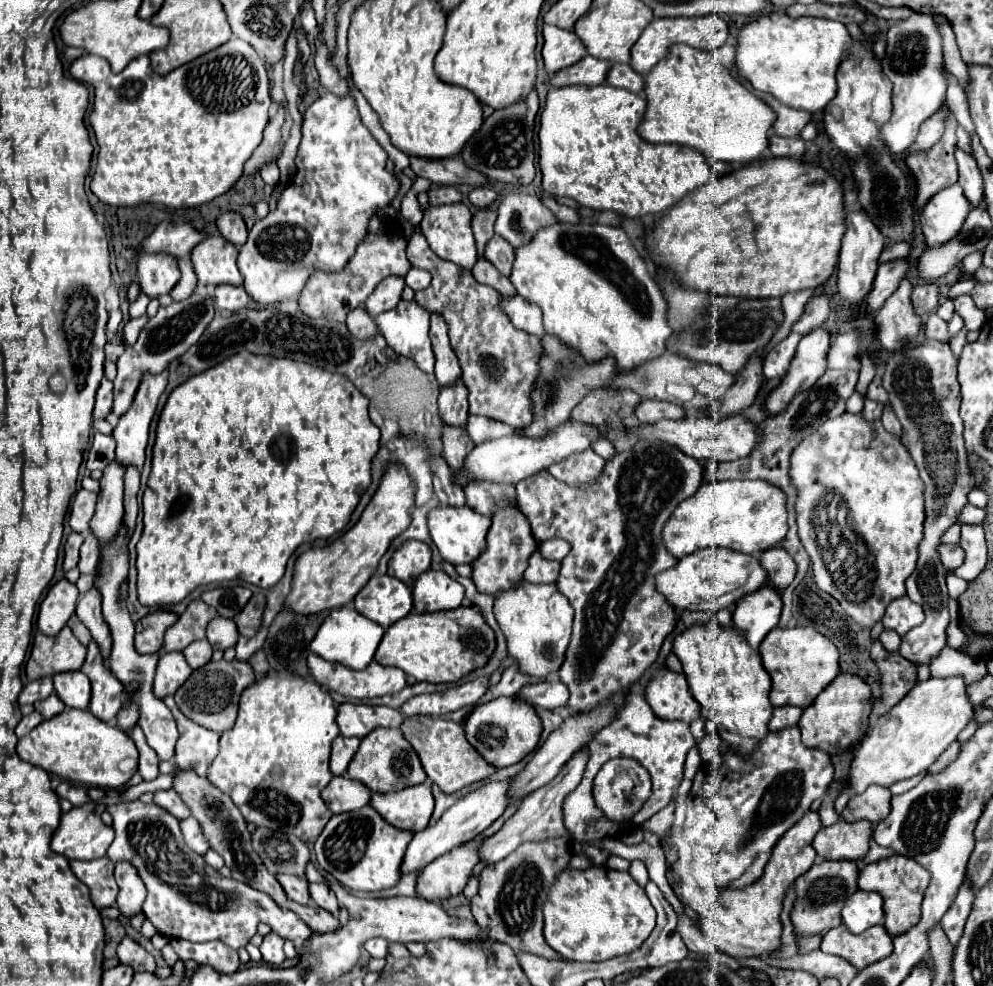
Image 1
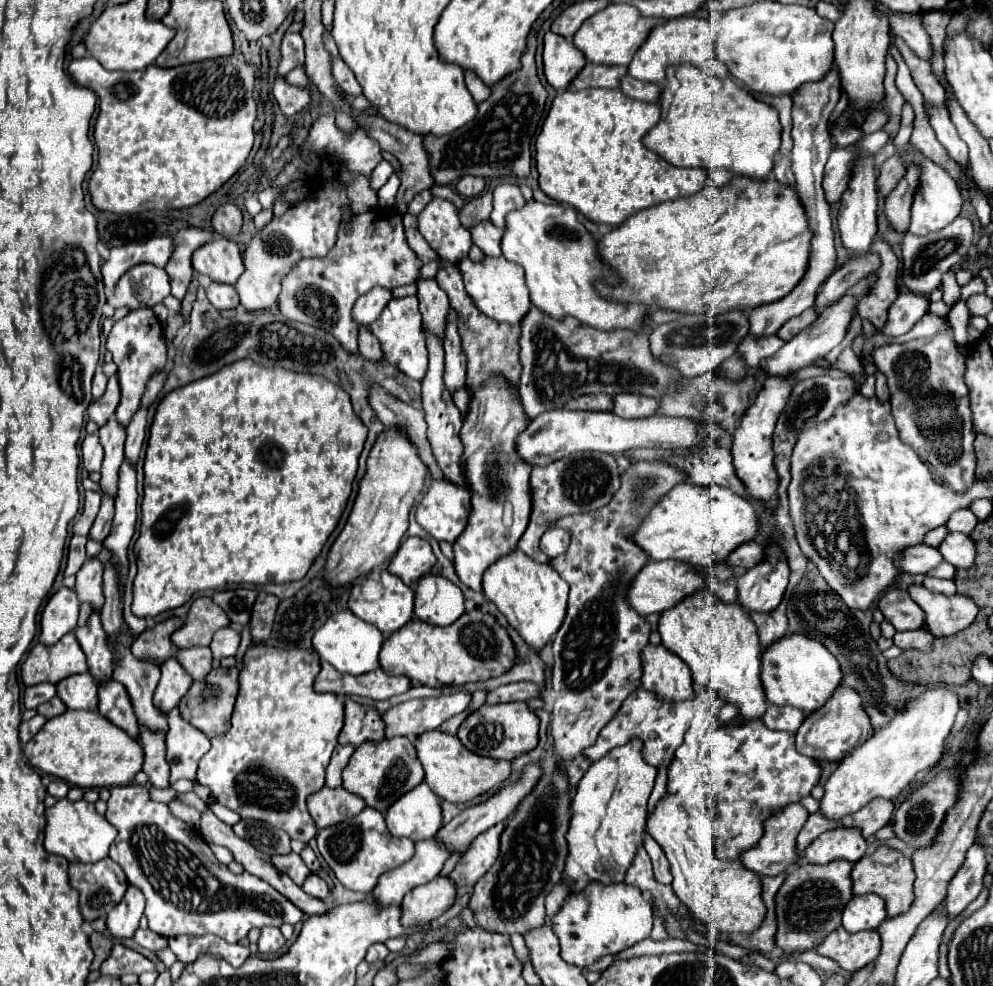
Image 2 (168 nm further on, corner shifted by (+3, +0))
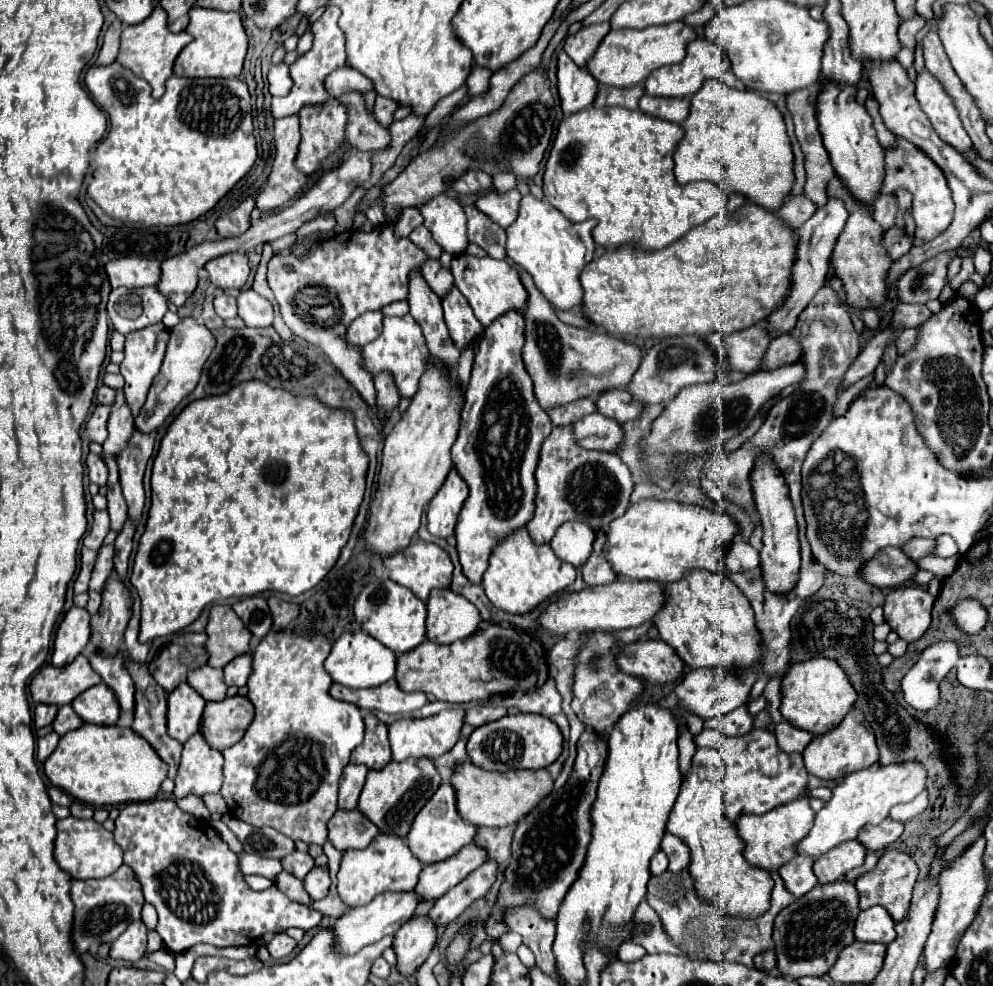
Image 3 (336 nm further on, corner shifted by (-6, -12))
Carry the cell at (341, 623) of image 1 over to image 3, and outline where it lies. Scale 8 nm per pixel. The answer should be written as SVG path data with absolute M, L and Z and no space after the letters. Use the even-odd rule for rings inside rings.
M363 631L355 633L343 633L331 647L331 653L325 661L325 669L333 677L335 683L341 683L351 689L365 689L365 687L377 687L389 679L395 677L395 655L387 651L377 639Z

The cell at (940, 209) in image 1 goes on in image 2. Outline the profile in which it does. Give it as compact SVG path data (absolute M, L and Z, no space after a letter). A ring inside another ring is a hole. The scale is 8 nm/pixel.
M922 153L916 157L916 165L920 167L920 183L914 193L912 201L912 219L910 219L910 233L914 235L928 235L932 231L944 229L948 223L952 223L960 209L962 209L962 195L958 195L958 185L956 181L932 159L924 157Z

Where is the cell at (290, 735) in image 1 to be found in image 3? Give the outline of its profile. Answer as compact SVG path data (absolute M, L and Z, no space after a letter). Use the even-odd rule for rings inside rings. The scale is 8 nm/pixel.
M271 631L261 639L253 653L253 673L247 681L247 697L255 705L255 719L245 731L245 737L233 747L223 751L223 799L227 809L237 819L255 827L273 827L293 841L305 841L307 845L325 845L327 821L337 809L337 783L343 767L349 763L351 743L353 749L363 741L363 717L359 707L329 697L333 683L323 663L331 651L325 637L291 637L291 631Z

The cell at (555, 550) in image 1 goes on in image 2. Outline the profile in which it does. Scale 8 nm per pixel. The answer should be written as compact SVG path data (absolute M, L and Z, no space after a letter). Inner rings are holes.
M550 527L544 535L542 535L542 541L540 541L540 547L542 551L554 559L558 555L562 555L570 545L570 531L568 529L562 529L562 527Z

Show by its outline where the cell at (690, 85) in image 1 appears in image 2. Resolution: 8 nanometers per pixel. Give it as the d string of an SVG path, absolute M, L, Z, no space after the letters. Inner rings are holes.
M689 63L668 67L666 85L660 97L662 119L644 137L646 147L658 153L674 167L704 167L704 169L730 169L736 175L750 179L768 179L774 167L774 157L780 149L780 121L778 111L759 100L745 89L738 87L730 78L721 80L703 75L701 70Z

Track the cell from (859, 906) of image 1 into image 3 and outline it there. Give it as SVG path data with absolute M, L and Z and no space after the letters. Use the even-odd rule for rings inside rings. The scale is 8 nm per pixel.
M869 907L855 921L855 939L861 943L891 943L895 939L895 921L883 907Z

